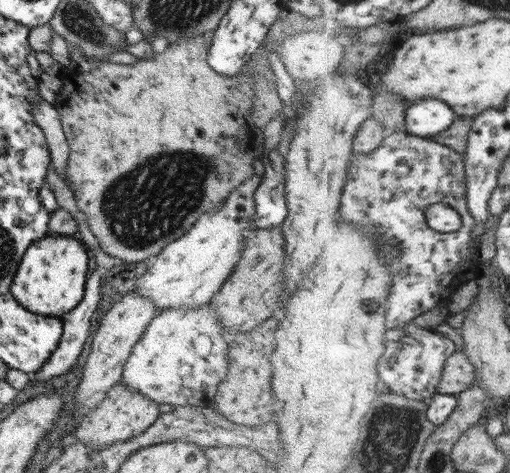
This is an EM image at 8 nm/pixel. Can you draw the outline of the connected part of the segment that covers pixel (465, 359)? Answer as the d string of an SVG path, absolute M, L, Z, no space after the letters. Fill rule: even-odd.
M456 351L446 361L444 373L437 394L460 395L476 384L475 367L465 351Z

